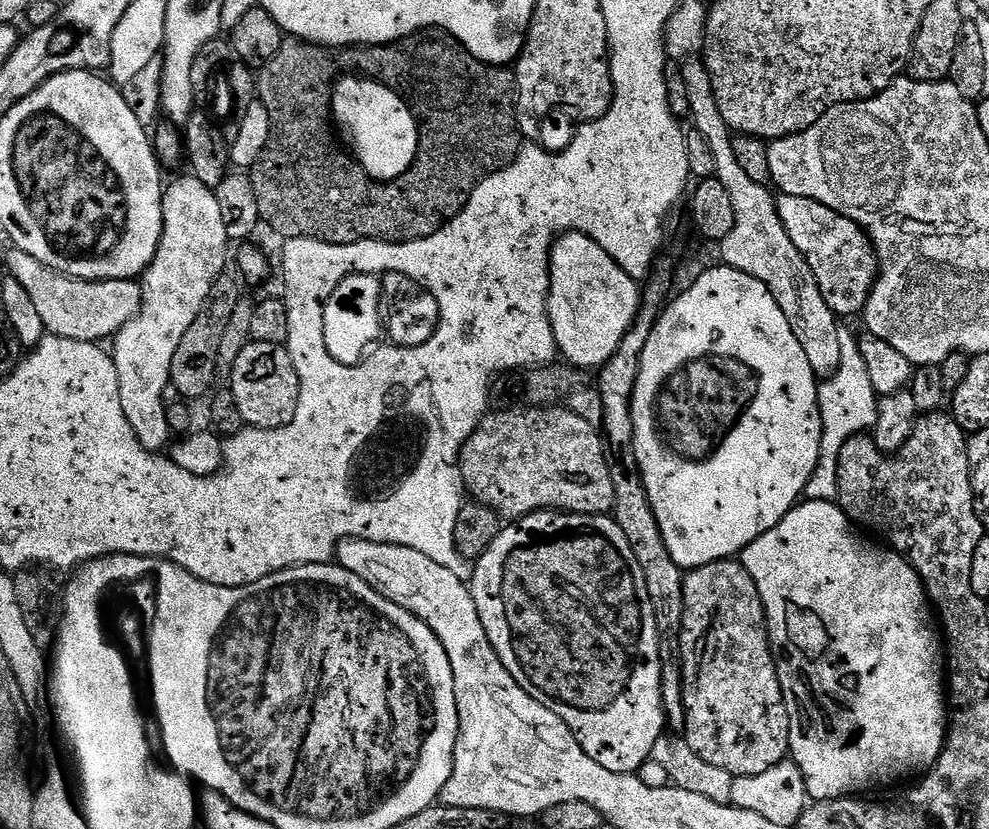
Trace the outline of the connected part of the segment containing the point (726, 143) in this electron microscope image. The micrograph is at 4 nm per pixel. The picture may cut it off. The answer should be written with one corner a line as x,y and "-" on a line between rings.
689,58
679,65
682,74
682,82
686,82
686,94
690,98
690,120
693,120
694,131
702,134
706,142
710,142
710,150
714,154
714,166
716,167
715,179
726,186
730,199
734,201
734,230
725,240
719,241
718,248
724,255
723,263
734,270
742,270
742,274
750,274
750,278
758,278
774,294
774,302
782,306
782,314
790,322
794,330
794,338
802,342
802,350
806,350
806,358
810,361
810,370
814,370
817,378
827,378
832,376
838,370
838,362
842,362
842,342
838,342
838,334
841,325
838,323
838,317
826,306
826,298
822,298
822,290
818,290
818,282
806,266
806,258
798,254
798,246
790,242
790,234
786,234
786,226
782,226
782,218
778,218
776,209
776,196
768,193
769,189
765,185
751,180
738,166
738,157
734,155
734,146
732,145
733,131
726,126
726,118
722,118
722,110
718,110
718,98
714,98
714,84
710,82
710,74
706,70
703,59

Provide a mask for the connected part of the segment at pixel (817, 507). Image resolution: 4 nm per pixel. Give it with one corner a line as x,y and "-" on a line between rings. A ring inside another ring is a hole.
805,499
803,502
797,503
795,508
782,518
782,522
778,522
778,526
774,526
770,530
766,530
766,534
762,534
754,542
750,542
744,547
743,552
739,553
738,559
744,565
744,569
750,574
750,578
754,578
754,586
758,586
758,594
762,598
762,606
764,607
764,616
768,619
768,643
772,646
772,654
776,657
776,673
778,674
778,682
782,686
782,694
786,702
786,710
790,718
790,742
788,743
788,751
792,763
798,766
798,770
804,776
804,784
808,788
808,795
813,801
818,800
842,800
852,798
857,795
859,788
868,788
871,784
892,784
895,780
900,780
903,776
916,776
927,773
929,768
936,764
940,751
944,748
946,739
946,729
950,723
950,712
946,707
946,660
942,655
942,636
938,631
937,621
934,619
933,613
930,611
930,601
928,593
924,591
924,583
920,580
919,574
912,568
912,563
901,556
899,552
891,547
883,546
879,548
875,544
875,539
867,540
859,531
854,530
854,525
848,519
848,515
840,509
839,503
831,500
810,500

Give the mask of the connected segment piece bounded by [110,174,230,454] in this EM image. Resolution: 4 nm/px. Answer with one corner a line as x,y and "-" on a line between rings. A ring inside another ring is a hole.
191,174
178,177
173,184
171,181
165,187
162,198
162,238
158,242
158,250
150,266
142,277
144,304
138,315
126,322
126,326
122,326
122,330
116,333
110,344
110,355
118,370
118,390
126,422
130,422
130,430
134,430
138,442
142,442
142,446
148,452
160,454
169,447
170,429
164,391
169,391
170,388
170,366
186,330
194,326
194,318
198,318
198,314
204,308
206,298
210,294
210,286
214,286
216,279
225,275
224,263
227,260
229,263
230,260
228,247
230,241
226,234
226,226
222,223
222,213
215,191
202,186
202,182
198,182
198,178

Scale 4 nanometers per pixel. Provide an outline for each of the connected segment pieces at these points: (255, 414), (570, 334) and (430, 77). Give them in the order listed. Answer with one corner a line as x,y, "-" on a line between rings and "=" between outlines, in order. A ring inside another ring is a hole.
252,340
238,354
230,373
230,387
245,425
250,428
285,428
298,410
300,379
292,353
283,344
=
565,232
556,237
552,245
552,257
548,263
548,317
554,330
554,338
559,355
567,363
581,369
599,370
622,346
622,338
632,329
632,323
640,312
641,285
622,266
618,260
610,258
598,242
594,242
581,232
=
425,30
414,36
407,36
402,41
402,46
356,46
351,50
343,48
321,48
319,44
312,44
309,40
297,40
285,38
278,54
270,58
258,72
258,100
266,106
270,114
270,138
266,142
266,150
258,158
258,162
250,169
252,185
254,186
254,198
258,198
258,210
260,219
265,225
269,224
274,231
284,240
297,240
298,238
310,238
321,240
327,244
356,244
359,240
384,240
388,244
405,244
411,240
421,240
427,236
433,236
439,228
448,224
455,216
468,205
468,199
474,194
474,190
488,176
495,172
502,172
514,162
514,158
520,153
522,137
520,127
516,121
516,78
507,67
484,64
478,58
472,56
469,49
439,35
431,36
431,31
-
345,76
358,76
369,80
377,80
379,84
394,90
400,96
401,101
408,105
408,111
414,114
416,119
416,157
412,167
406,170
406,174
395,177
389,181
377,180
376,177
366,174
362,166
354,159
352,153
342,143
334,123
332,115
332,89
337,80

